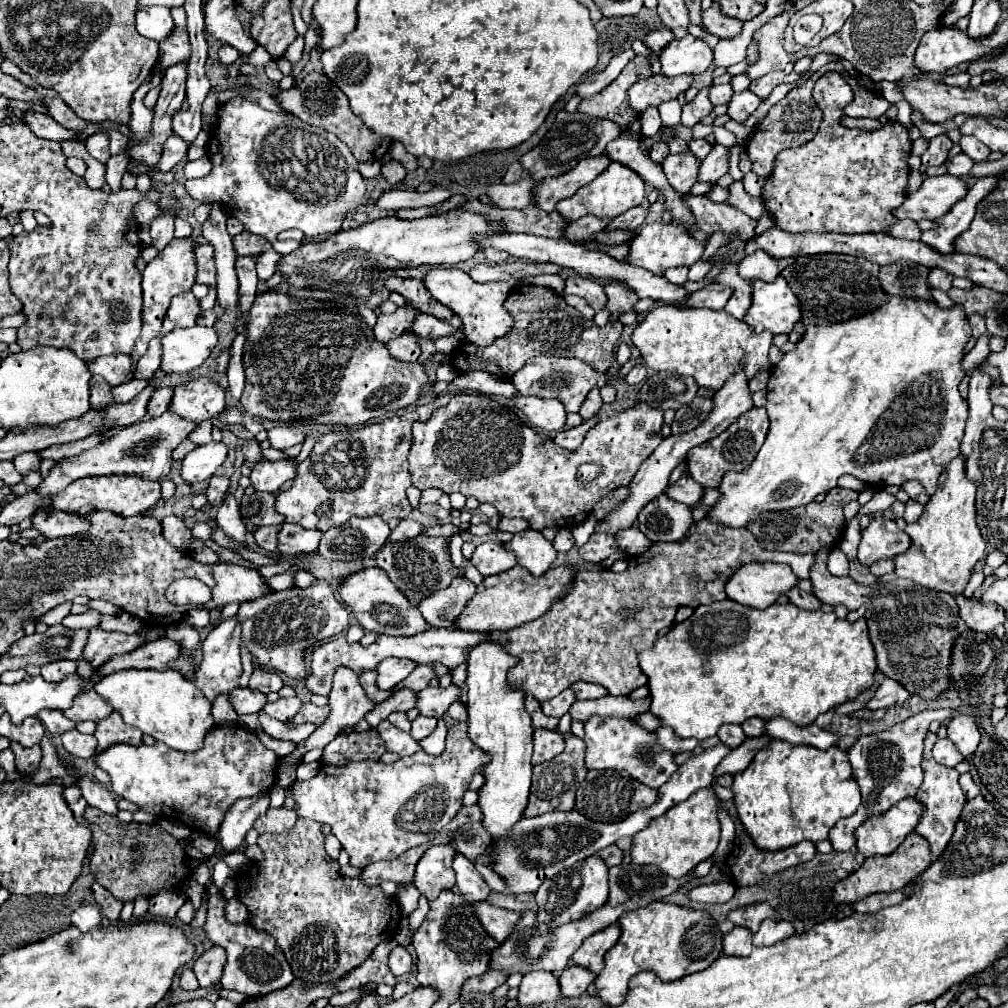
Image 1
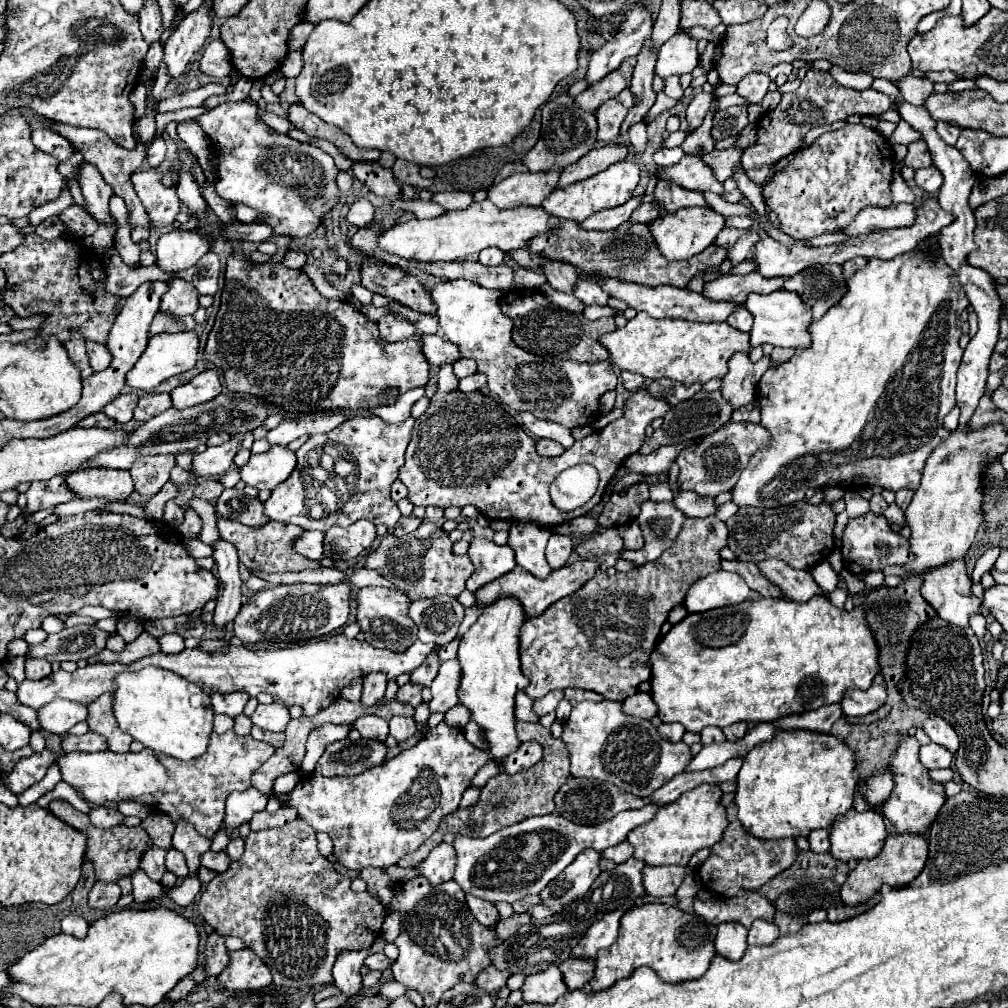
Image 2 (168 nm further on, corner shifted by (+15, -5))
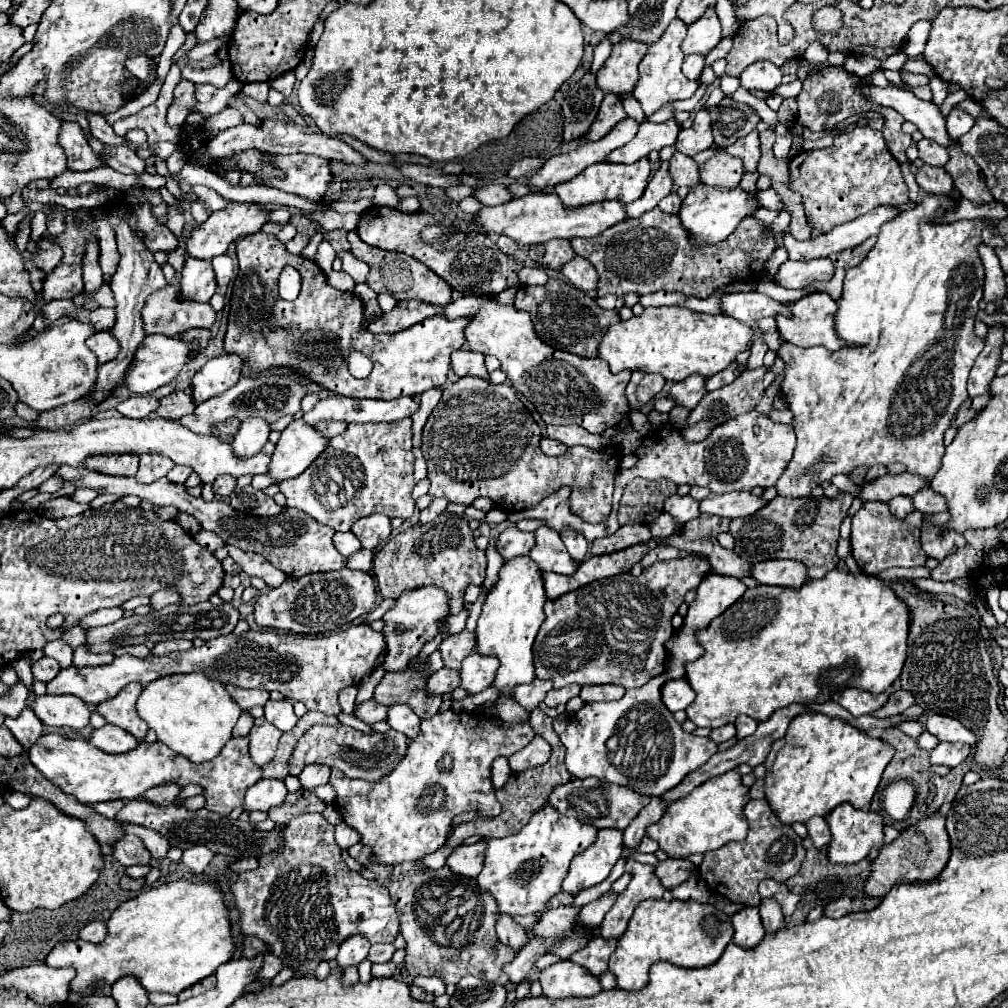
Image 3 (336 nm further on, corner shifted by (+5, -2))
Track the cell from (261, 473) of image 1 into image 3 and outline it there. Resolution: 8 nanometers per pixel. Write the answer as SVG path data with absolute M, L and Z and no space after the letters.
M296 419L282 431L266 475L274 479L274 483L298 477L326 449L326 445L328 439L302 419Z

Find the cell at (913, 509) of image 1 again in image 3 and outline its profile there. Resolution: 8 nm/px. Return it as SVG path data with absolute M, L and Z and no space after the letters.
M898 495L892 501L888 501L888 507L898 519L906 519L906 515L914 511L914 505L912 505L910 497L904 497L904 495Z

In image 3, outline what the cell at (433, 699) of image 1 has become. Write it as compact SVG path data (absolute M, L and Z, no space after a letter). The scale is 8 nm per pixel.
M478 653L468 655L460 667L460 687L468 691L468 695L480 693L494 681L494 673L498 669L496 657L482 657Z

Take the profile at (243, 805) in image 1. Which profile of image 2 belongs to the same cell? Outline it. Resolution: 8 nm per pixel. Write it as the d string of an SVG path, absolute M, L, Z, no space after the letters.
M250 786L244 792L232 792L226 800L224 828L234 830L242 822L248 822L254 816L254 812L260 812L266 808L270 798L274 798L274 794L262 794L254 786Z

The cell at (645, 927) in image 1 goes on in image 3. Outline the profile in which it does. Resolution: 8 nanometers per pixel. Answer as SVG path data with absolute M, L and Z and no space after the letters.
M642 901L626 933L618 939L618 947L610 957L608 971L616 977L616 987L636 991L648 983L648 969L656 961L668 961L678 967L708 967L720 959L726 945L732 941L730 919L708 903L692 901Z

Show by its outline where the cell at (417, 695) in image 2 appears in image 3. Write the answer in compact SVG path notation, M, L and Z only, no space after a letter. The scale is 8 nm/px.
M444 667L426 679L426 693L444 695L444 693L450 693L452 689L456 689L456 685L458 685L458 671Z

